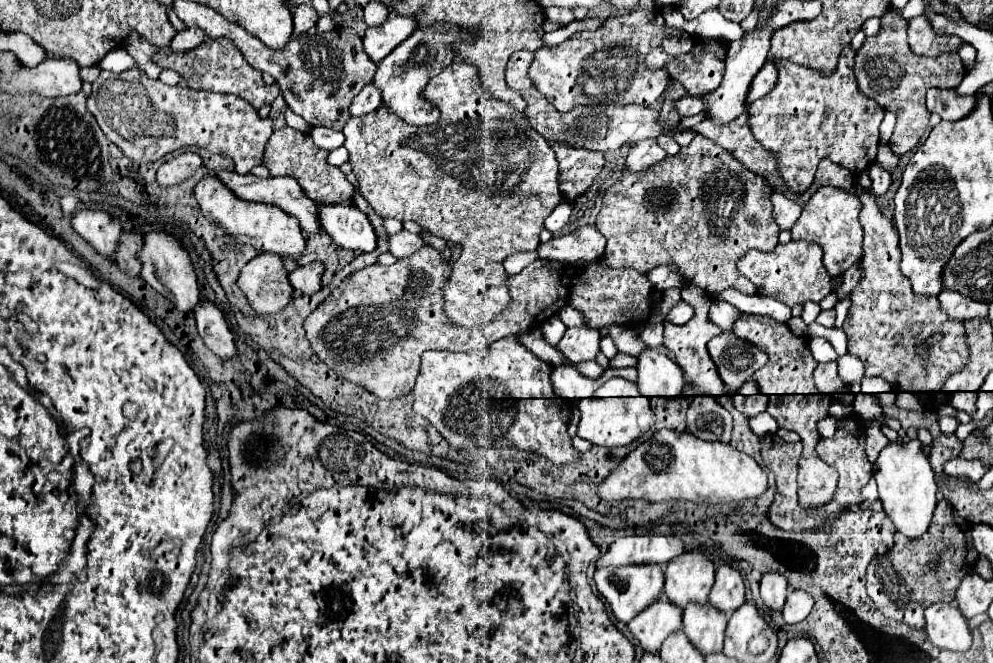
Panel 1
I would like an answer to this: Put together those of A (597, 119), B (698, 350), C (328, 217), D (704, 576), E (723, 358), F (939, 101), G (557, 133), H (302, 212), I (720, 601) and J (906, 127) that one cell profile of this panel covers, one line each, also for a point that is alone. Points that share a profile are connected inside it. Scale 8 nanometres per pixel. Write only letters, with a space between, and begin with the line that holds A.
A G
B
C
D
E
F
H
I
J

